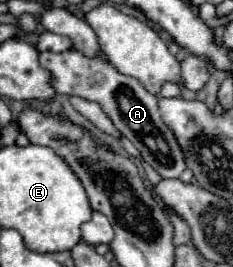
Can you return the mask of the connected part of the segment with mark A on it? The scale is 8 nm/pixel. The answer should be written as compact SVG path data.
M80 50L66 52L40 52L40 66L52 72L54 88L58 94L78 96L102 106L102 110L112 118L116 128L142 152L142 158L162 176L162 178L178 178L184 168L184 152L176 142L174 132L162 122L158 110L158 98L150 94L136 78L118 72L106 58L92 56L88 58Z

